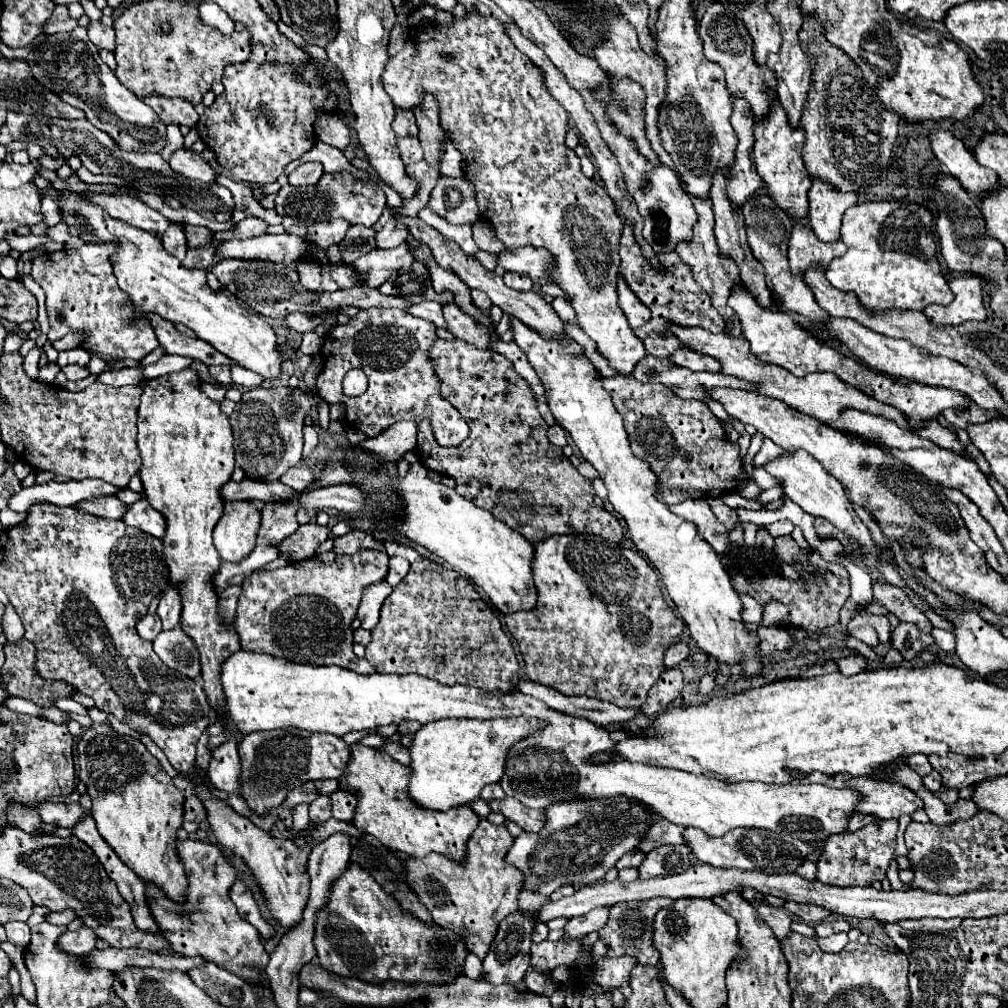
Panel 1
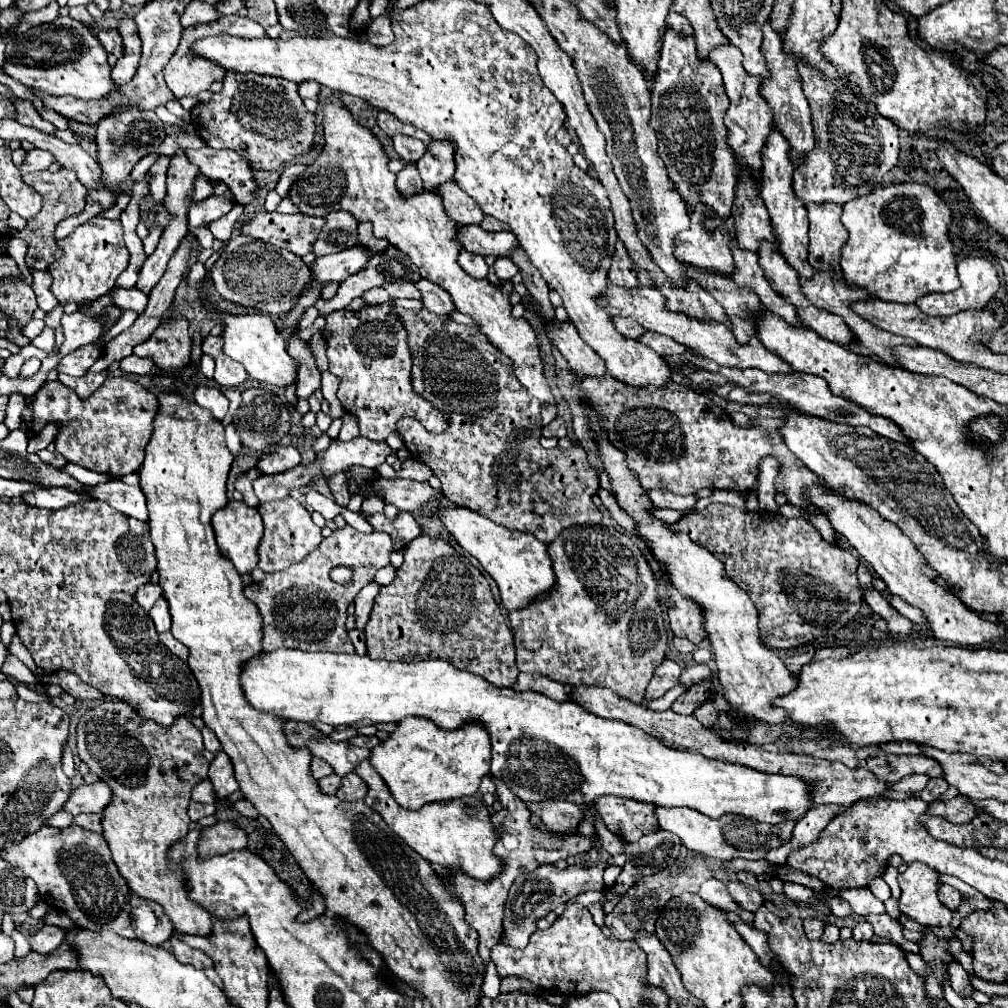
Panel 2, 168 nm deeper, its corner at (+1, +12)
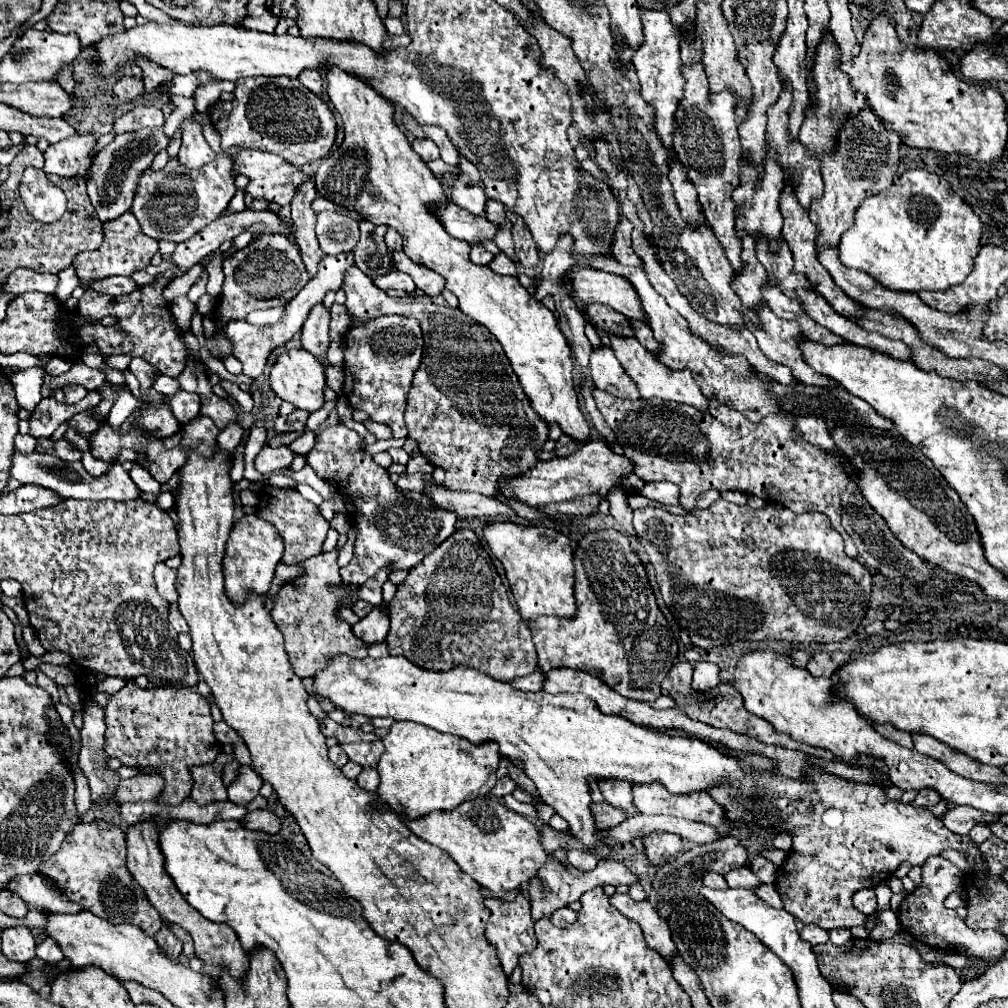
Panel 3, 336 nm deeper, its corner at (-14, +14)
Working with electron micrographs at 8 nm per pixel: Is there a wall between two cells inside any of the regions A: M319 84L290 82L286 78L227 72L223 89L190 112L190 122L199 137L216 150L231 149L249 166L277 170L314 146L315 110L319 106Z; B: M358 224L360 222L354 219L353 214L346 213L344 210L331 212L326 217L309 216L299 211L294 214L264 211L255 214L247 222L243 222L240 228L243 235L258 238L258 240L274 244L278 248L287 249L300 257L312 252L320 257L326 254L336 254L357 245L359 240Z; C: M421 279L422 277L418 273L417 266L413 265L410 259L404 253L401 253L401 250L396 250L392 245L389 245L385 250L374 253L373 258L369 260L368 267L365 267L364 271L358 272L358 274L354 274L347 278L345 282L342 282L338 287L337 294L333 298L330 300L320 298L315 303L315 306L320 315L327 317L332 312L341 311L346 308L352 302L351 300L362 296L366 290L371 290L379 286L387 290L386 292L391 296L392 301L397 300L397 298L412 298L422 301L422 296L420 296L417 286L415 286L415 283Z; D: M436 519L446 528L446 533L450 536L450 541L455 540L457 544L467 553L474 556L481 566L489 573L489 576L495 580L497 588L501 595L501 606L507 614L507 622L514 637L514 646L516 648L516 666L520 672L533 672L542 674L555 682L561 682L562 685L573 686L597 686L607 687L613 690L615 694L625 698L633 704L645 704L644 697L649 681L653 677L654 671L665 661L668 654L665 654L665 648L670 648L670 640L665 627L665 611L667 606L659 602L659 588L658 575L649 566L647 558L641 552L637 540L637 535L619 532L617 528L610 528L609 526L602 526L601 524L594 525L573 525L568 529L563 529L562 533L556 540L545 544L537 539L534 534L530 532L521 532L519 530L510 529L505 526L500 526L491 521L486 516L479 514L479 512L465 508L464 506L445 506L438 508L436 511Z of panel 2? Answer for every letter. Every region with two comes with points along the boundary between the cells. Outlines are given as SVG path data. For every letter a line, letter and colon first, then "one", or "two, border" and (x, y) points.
A: two, border (298, 85), (297, 93), (300, 100), (313, 115)
B: two, border (326, 217), (324, 226), (318, 232), (313, 242), (313, 251)
C: two, border (414, 284), (410, 281), (398, 280), (387, 282), (382, 287)
D: two, border (547, 544), (546, 552), (553, 573), (552, 585), (524, 606), (506, 612)

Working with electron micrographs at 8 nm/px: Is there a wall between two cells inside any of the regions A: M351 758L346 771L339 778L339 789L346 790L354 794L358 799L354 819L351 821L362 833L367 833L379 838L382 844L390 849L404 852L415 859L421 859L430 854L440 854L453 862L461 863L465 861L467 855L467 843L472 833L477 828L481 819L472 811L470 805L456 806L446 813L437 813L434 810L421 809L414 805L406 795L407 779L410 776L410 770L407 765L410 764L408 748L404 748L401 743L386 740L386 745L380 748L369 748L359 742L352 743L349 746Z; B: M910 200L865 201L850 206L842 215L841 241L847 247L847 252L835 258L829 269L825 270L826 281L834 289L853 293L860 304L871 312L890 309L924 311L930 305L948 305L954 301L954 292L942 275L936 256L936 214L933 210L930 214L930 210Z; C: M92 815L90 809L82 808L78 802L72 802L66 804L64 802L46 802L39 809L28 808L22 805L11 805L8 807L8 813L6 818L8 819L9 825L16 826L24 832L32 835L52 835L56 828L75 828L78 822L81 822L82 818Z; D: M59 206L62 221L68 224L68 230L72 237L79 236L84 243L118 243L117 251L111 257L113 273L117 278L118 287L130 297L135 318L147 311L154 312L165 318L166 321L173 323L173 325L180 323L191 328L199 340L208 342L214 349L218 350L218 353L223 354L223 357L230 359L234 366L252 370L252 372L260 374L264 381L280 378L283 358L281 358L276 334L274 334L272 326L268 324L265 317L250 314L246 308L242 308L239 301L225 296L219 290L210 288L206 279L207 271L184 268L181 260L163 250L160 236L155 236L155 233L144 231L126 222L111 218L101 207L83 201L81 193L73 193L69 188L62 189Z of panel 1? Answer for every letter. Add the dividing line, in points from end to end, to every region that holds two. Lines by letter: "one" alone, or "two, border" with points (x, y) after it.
A: two, border (377, 749), (385, 751), (393, 759), (406, 767)
B: one
C: two, border (38, 809), (39, 817), (56, 827)
D: one

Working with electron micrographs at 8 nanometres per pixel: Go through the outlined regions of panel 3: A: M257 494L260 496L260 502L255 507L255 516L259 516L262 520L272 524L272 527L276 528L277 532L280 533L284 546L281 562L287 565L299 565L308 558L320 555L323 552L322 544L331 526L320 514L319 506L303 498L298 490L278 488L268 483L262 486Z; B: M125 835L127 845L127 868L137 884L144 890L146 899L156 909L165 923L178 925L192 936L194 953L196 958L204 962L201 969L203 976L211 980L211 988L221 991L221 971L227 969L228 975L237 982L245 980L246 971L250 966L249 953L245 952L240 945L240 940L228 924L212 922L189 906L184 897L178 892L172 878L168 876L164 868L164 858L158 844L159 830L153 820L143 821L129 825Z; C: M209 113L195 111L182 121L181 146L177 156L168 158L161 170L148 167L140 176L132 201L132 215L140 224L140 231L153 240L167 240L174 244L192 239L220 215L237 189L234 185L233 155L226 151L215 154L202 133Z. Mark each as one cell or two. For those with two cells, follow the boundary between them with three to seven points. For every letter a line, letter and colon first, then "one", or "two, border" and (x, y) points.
A: one
B: one
C: two, border (215, 154), (210, 162), (198, 168), (186, 167), (178, 160), (177, 156)

